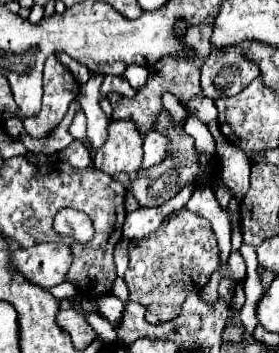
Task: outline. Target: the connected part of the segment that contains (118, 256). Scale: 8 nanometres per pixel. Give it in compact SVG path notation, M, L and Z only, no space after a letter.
M123 238L114 250L114 262L116 265L117 276L124 278L124 273L128 267L129 255L128 246L130 240Z

